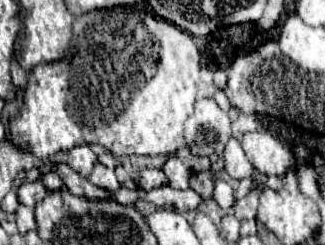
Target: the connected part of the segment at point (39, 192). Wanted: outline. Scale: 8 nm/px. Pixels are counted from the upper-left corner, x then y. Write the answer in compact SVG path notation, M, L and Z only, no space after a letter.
M36 181L36 183L24 183L18 189L18 201L24 203L24 205L28 205L28 207L34 207L46 195L48 195L48 189L40 181Z

